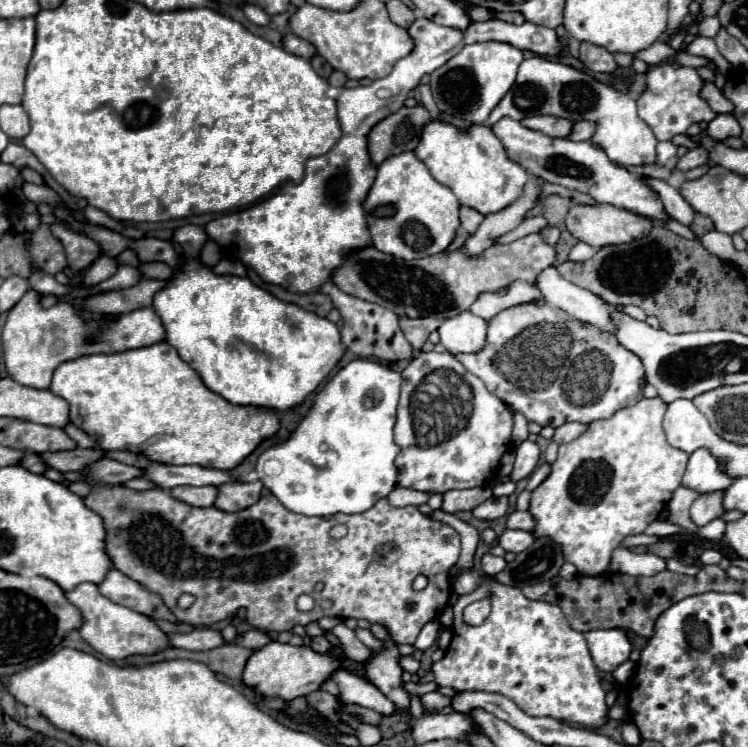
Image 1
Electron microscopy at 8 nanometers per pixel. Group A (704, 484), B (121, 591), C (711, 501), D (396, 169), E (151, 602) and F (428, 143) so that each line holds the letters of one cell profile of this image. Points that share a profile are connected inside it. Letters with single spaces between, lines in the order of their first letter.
A
B E
C
D
F

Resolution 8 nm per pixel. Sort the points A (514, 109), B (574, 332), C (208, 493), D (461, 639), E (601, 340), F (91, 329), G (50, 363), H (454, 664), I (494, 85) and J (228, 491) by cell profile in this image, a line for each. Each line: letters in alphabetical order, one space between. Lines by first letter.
A
B E
C
D H
F G
I
J

